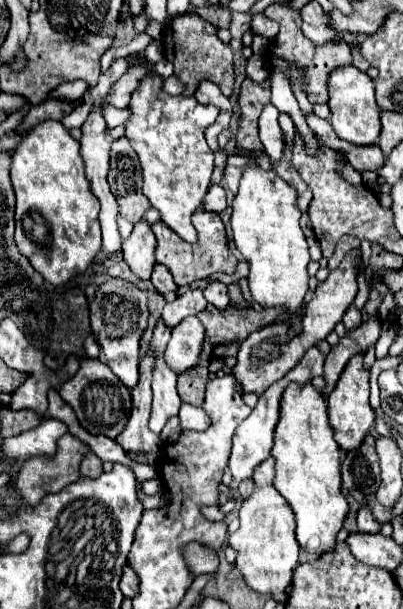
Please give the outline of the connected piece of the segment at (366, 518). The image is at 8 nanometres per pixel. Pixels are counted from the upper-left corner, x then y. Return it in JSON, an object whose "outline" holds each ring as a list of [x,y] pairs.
{"outline":[[[368,505],[358,511],[358,531],[360,533],[380,533],[380,523],[374,519]]]}

